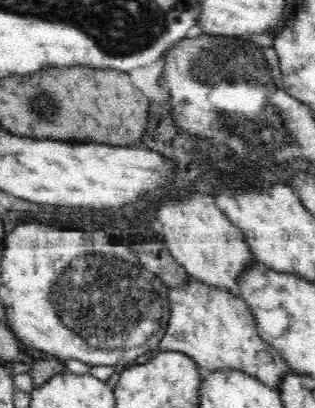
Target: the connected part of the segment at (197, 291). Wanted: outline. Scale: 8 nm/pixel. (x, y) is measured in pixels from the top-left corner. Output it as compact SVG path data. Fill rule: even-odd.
M191 278L186 280L185 285L169 288L168 300L170 308L166 334L154 351L138 356L135 364L146 363L155 352L182 352L197 364L201 374L214 368L240 369L279 392L278 384L289 366L271 344L261 339L249 306L238 294Z

